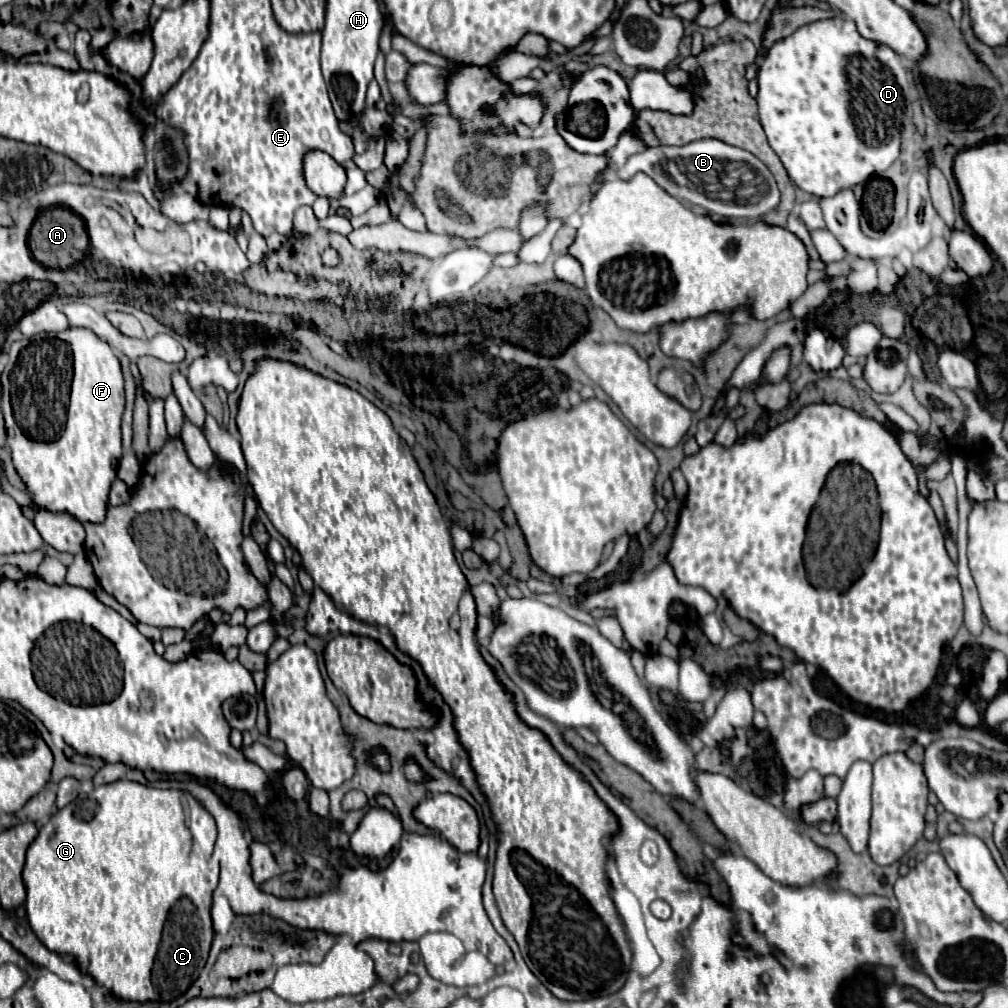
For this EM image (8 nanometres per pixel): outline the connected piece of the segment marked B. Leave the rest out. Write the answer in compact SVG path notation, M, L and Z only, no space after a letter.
M700 139L682 147L650 147L632 155L618 177L630 181L636 173L652 177L668 195L698 205L704 211L728 219L756 219L778 209L780 191L770 169L752 153L720 139Z

